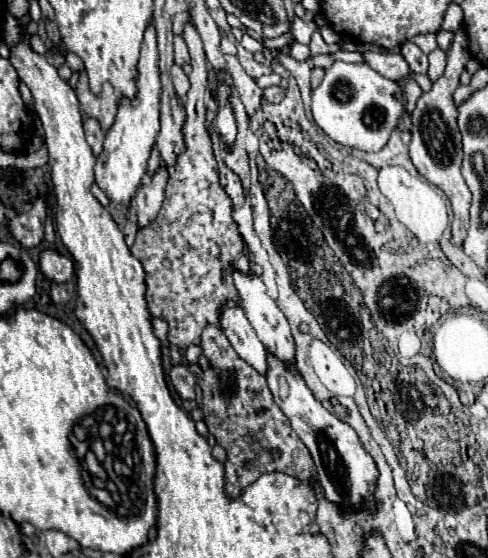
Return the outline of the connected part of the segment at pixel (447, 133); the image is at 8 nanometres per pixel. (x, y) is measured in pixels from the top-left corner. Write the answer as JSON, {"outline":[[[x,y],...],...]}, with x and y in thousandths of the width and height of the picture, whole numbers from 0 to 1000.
{"outline":[[[939,54],[930,65],[930,75],[918,93],[918,115],[910,133],[885,151],[881,165],[869,165],[857,176],[857,186],[844,201],[844,258],[840,258],[840,283],[852,297],[852,305],[889,333],[898,333],[922,358],[930,394],[926,394],[926,437],[947,441],[959,405],[963,405],[963,341],[943,312],[947,297],[947,251],[943,233],[934,226],[934,186],[926,179],[930,161],[943,154],[943,133],[955,118],[955,111],[967,104],[959,97],[959,61],[951,54]]]}

